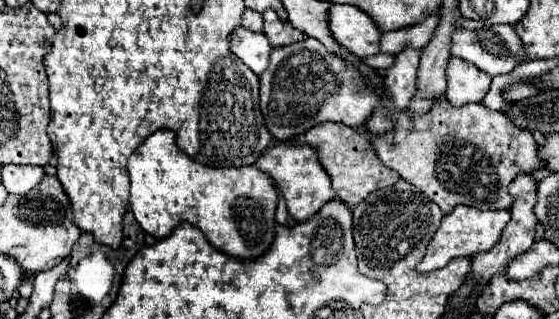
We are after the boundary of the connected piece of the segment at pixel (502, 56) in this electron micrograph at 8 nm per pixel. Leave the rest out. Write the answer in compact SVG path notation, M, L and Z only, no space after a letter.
M460 18L454 30L452 38L452 56L462 58L482 72L490 76L500 76L500 74L510 74L518 64L526 62L526 50L522 46L522 40L516 34L516 28L510 24L502 26L488 26L486 22L472 22L466 18Z

